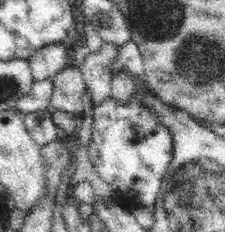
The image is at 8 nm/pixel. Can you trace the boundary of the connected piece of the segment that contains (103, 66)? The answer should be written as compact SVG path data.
M103 43L99 51L89 53L78 66L85 98L89 100L91 110L101 106L109 96L112 76L109 74L108 66L113 55L117 55L116 48Z

